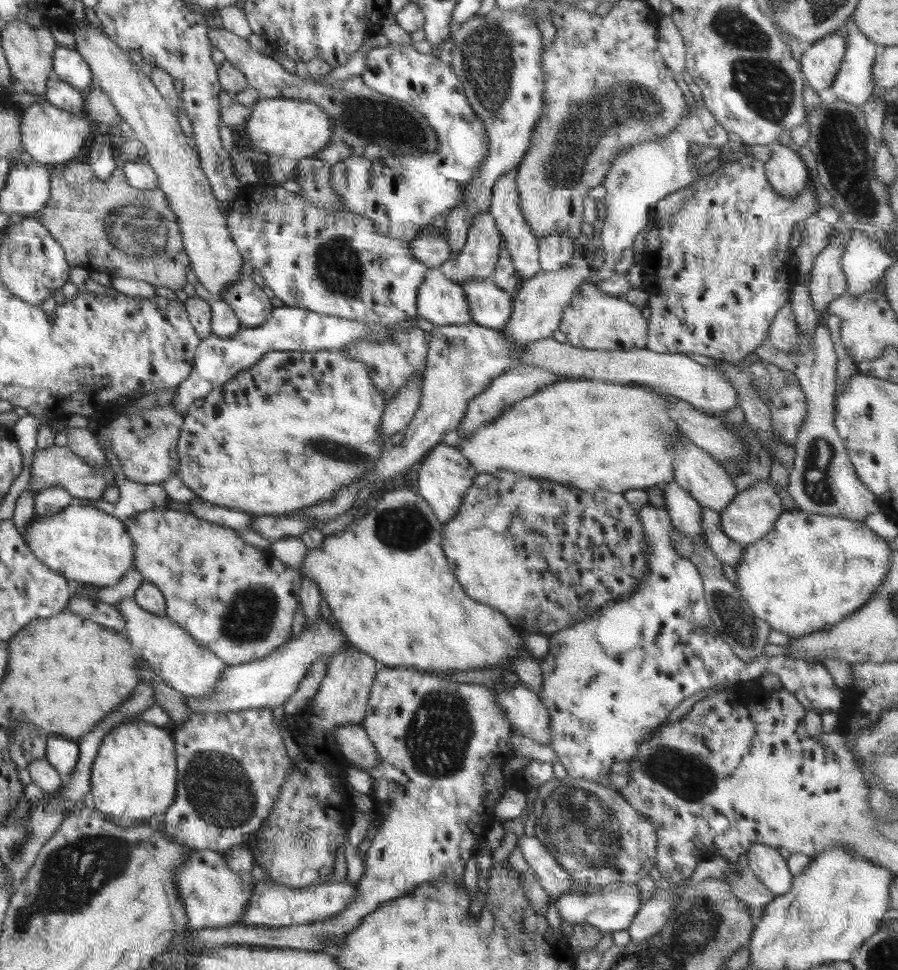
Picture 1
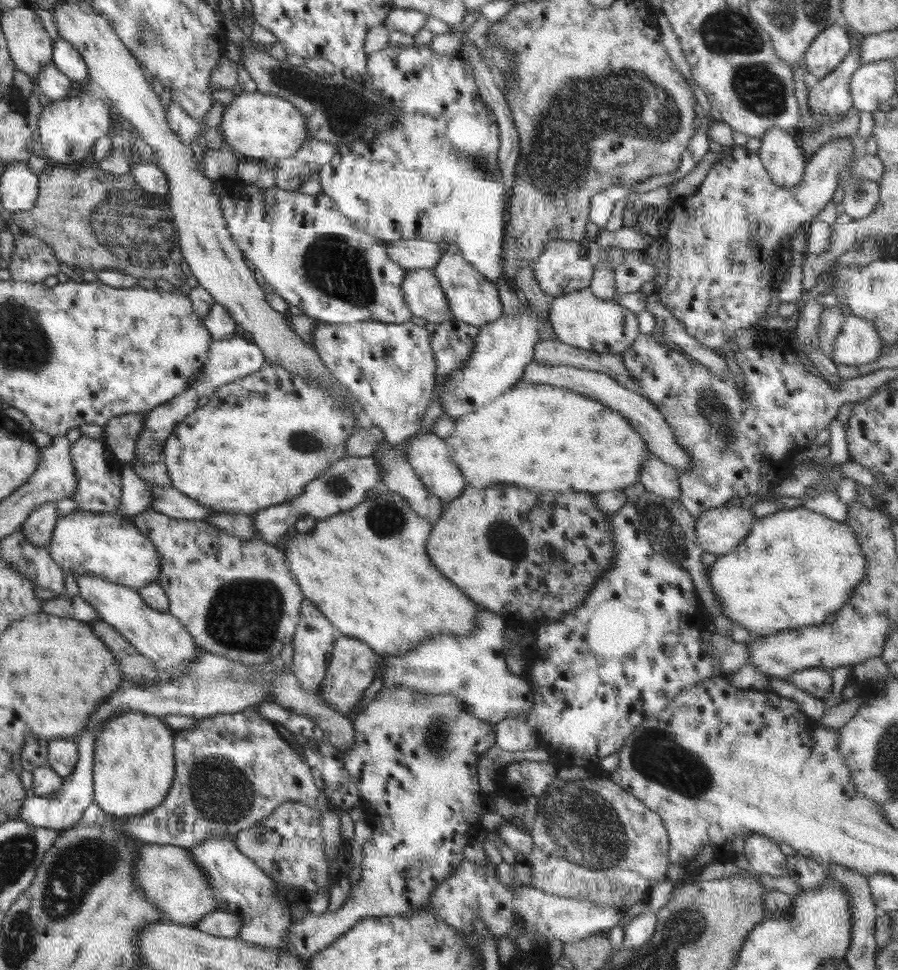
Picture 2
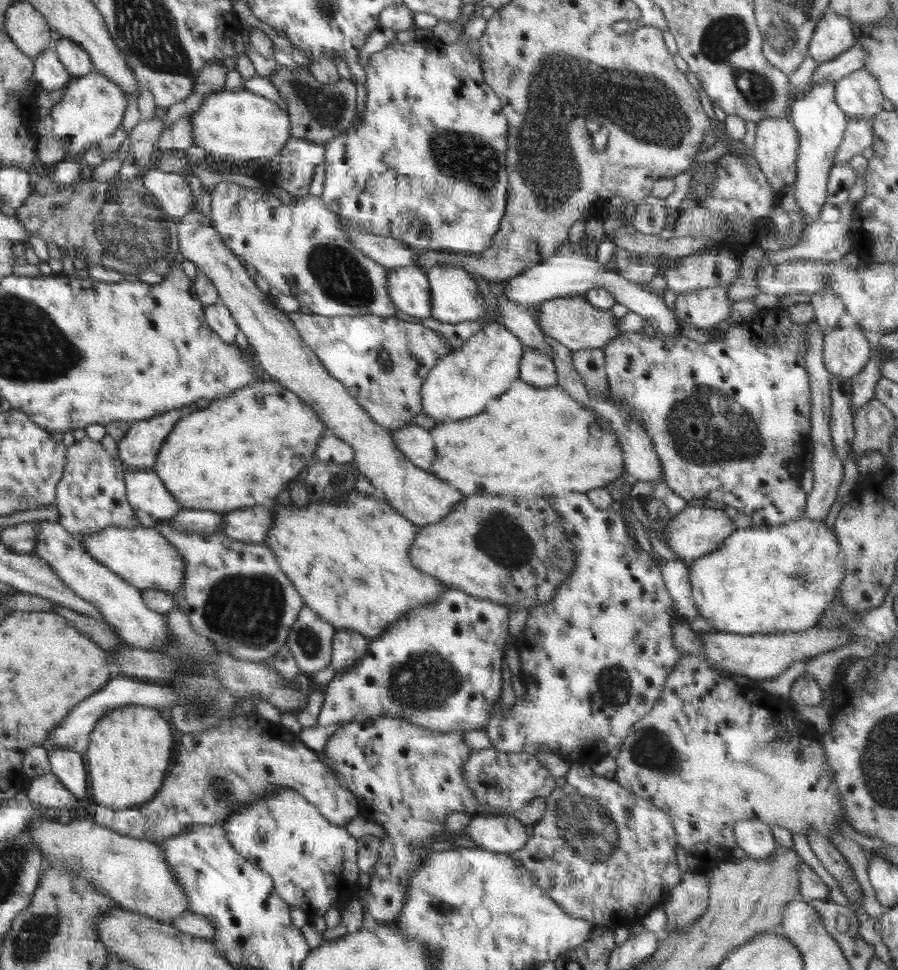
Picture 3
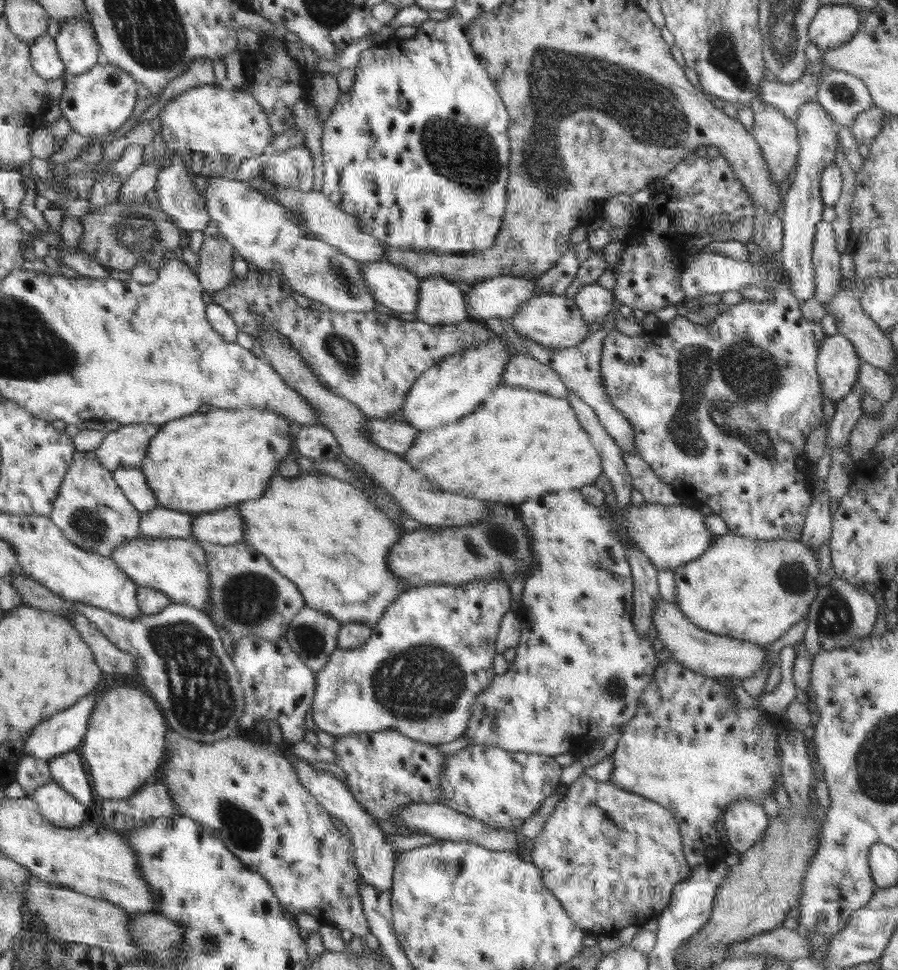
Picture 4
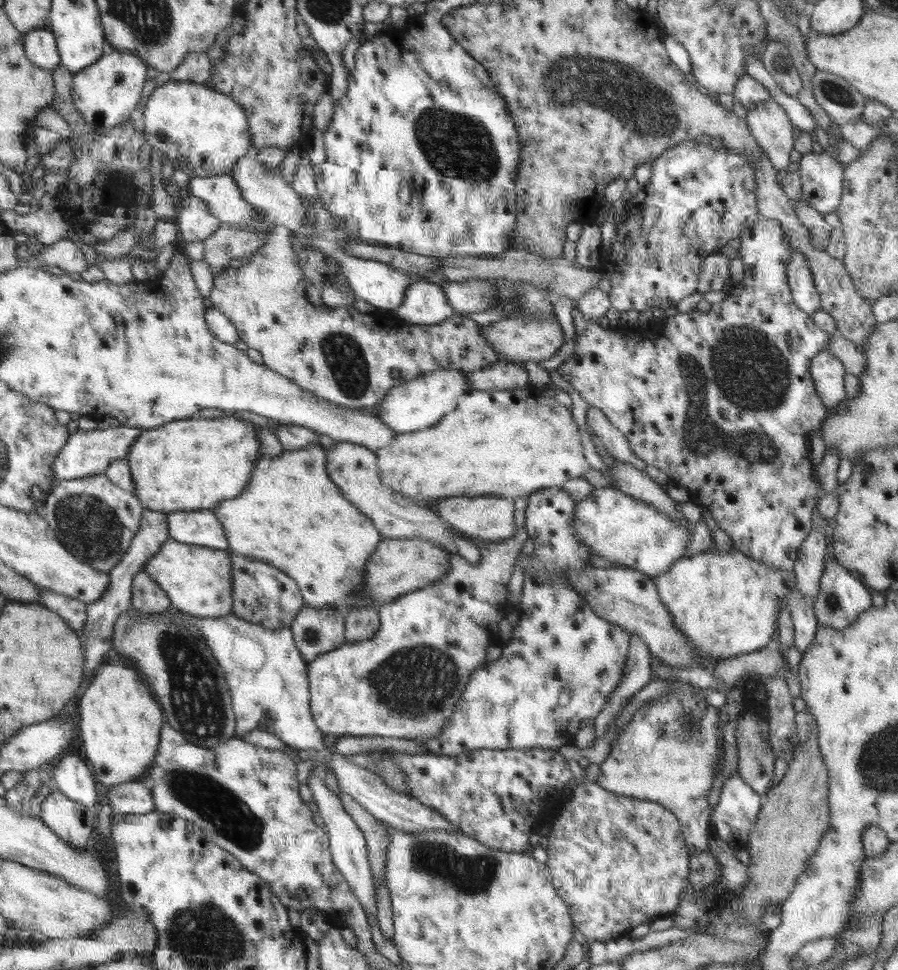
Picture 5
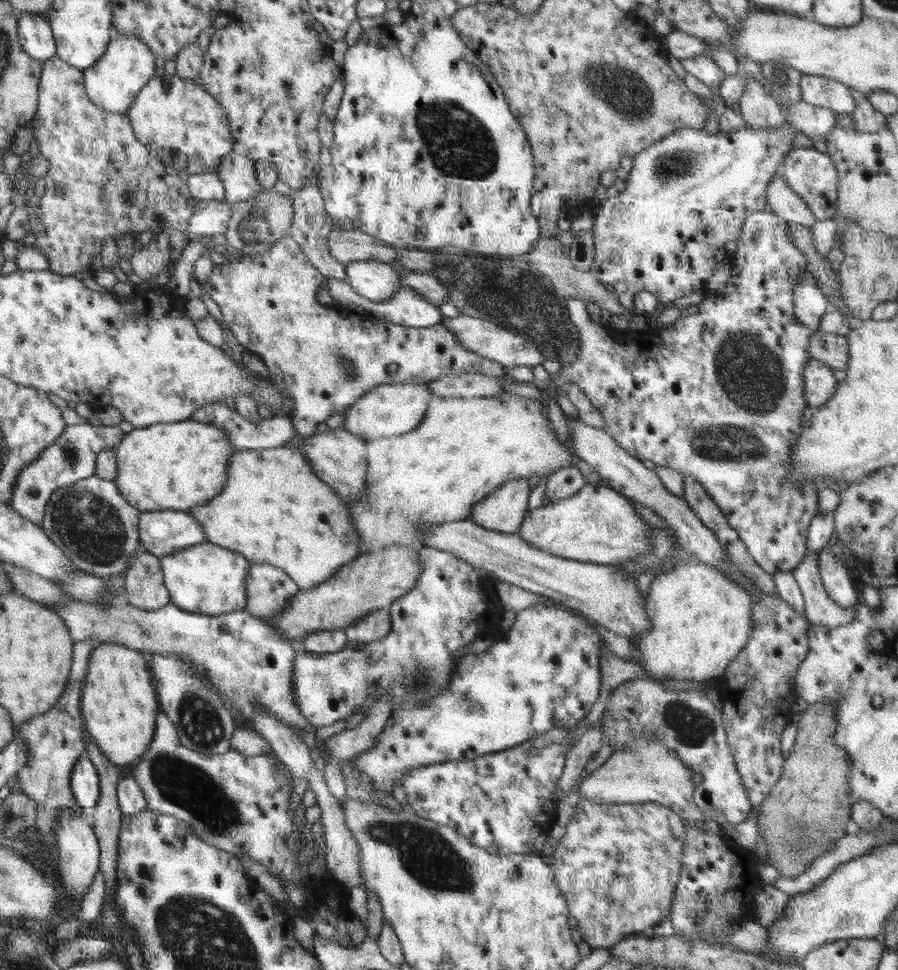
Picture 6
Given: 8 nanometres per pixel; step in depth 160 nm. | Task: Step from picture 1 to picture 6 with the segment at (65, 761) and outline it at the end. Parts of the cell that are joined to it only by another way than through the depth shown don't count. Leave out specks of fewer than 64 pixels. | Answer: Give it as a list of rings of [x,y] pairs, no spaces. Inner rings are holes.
[[[86,755],[81,756],[77,765],[74,766],[70,783],[78,807],[92,809],[99,801],[101,783],[96,770],[93,762],[88,762]]]

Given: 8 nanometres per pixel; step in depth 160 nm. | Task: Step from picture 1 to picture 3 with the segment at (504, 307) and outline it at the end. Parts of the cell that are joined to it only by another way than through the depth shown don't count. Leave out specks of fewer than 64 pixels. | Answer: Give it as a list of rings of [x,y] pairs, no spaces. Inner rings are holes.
[[[450,265],[436,266],[427,269],[426,276],[430,284],[430,293],[432,293],[430,316],[434,320],[458,324],[469,320],[490,319],[485,310],[484,297],[478,291],[477,282],[474,281],[471,274],[468,274],[467,270],[460,269],[460,267],[450,267]]]

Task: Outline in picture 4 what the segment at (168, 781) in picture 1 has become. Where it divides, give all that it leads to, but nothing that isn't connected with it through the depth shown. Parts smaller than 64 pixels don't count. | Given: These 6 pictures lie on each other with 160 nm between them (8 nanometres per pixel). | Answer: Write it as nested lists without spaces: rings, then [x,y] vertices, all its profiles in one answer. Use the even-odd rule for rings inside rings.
[[[112,679],[104,687],[79,751],[94,779],[94,790],[104,799],[123,799],[142,788],[162,766],[164,750],[168,750],[164,748],[168,726],[164,724],[164,712],[142,690],[114,684]]]

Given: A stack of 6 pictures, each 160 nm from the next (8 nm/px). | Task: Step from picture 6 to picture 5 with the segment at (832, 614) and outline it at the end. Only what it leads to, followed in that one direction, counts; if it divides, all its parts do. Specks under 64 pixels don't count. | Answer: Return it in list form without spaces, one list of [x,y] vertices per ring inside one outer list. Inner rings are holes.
[[[814,528],[802,542],[793,572],[796,577],[797,590],[813,602],[820,590],[821,576],[825,567],[826,535]]]

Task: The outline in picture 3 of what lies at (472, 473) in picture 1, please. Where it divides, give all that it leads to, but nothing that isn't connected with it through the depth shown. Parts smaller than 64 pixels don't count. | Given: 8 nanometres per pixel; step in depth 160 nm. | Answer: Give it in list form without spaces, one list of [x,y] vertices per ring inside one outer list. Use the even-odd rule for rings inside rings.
[[[415,424],[390,430],[393,443],[405,457],[427,473],[432,473],[431,464],[435,459],[435,444],[430,431]]]

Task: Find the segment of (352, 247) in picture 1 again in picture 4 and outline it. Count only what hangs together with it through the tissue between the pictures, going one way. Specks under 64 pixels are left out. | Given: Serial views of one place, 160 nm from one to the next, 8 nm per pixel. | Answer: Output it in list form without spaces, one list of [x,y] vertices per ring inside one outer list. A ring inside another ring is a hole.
[[[211,177],[203,197],[209,218],[216,221],[218,231],[224,234],[224,238],[230,241],[234,247],[235,253],[246,260],[252,269],[276,271],[283,278],[282,280],[290,286],[290,290],[298,290],[298,294],[310,299],[312,303],[322,304],[322,309],[340,312],[374,310],[376,298],[370,295],[368,287],[364,285],[361,273],[362,263],[342,254],[338,248],[330,246],[329,243],[322,242],[320,236],[310,230],[304,232],[286,208],[270,198],[266,198],[264,194],[250,187],[248,182],[226,177]]]

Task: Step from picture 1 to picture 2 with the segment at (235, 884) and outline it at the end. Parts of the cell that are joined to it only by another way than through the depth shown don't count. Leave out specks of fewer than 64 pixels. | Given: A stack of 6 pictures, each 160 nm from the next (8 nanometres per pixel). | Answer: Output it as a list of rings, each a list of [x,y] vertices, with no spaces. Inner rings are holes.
[[[146,843],[139,847],[139,855],[133,864],[135,886],[141,888],[145,892],[145,898],[163,912],[163,918],[181,925],[194,926],[195,922],[201,921],[202,917],[218,911],[217,898],[213,896],[207,878],[205,870],[195,862],[189,849],[184,847]]]

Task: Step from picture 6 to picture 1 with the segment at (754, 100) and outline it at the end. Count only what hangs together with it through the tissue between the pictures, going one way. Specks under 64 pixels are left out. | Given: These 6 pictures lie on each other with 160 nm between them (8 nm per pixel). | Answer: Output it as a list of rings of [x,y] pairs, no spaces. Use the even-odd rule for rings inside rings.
[[[777,140],[770,144],[770,159],[763,165],[770,186],[776,193],[790,198],[806,186],[808,170],[798,155]]]

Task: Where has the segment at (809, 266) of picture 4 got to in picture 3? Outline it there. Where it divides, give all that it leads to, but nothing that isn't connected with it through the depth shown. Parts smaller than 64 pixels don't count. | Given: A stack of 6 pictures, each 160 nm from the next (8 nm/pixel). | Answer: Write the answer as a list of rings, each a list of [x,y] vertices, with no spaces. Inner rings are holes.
[[[825,80],[817,82],[803,95],[802,99],[795,99],[789,106],[789,116],[792,118],[792,124],[797,130],[799,136],[799,149],[797,154],[797,175],[795,180],[795,201],[800,208],[800,212],[804,212],[806,216],[806,225],[818,221],[820,211],[826,203],[827,180],[830,169],[833,167],[834,157],[838,147],[841,145],[843,134],[845,133],[849,118],[845,112],[838,106],[834,100],[835,81]]]

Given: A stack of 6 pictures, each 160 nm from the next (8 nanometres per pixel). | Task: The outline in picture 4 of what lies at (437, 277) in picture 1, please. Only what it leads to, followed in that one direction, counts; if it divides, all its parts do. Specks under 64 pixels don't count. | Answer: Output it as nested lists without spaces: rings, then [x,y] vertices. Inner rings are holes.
[[[387,261],[364,262],[361,273],[376,302],[398,313],[415,312],[422,280],[409,270]]]

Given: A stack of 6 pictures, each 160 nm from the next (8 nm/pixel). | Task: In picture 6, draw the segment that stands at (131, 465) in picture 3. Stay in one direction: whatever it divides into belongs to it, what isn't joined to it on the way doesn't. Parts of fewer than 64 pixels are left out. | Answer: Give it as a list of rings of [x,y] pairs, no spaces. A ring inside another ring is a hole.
[[[83,423],[70,425],[65,429],[66,434],[62,434],[62,438],[57,438],[56,442],[50,445],[50,450],[46,450],[46,454],[42,454],[42,458],[38,458],[38,462],[30,463],[26,470],[22,470],[22,478],[18,478],[18,486],[13,488],[14,498],[10,498],[8,503],[10,507],[18,511],[24,518],[28,518],[38,525],[41,525],[45,518],[45,509],[49,505],[49,499],[53,497],[53,493],[65,486],[74,485],[75,482],[92,477],[95,474],[98,453],[108,449],[115,452],[115,448],[122,442],[126,434],[118,425],[94,426],[90,423]]]

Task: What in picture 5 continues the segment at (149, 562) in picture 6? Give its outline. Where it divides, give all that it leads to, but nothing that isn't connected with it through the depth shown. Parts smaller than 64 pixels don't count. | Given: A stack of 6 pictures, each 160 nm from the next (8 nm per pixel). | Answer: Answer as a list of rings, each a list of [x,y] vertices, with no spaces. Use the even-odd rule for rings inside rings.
[[[138,571],[133,578],[131,605],[142,613],[164,613],[172,608],[166,591],[146,571]]]

